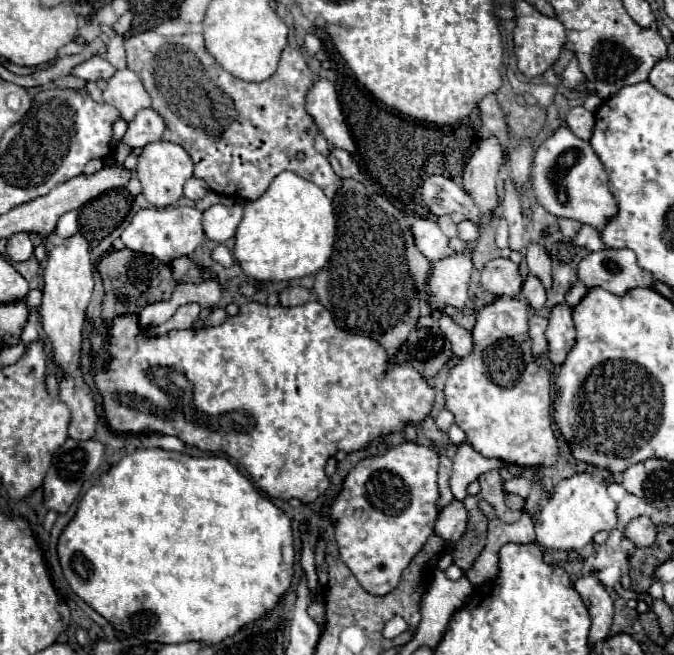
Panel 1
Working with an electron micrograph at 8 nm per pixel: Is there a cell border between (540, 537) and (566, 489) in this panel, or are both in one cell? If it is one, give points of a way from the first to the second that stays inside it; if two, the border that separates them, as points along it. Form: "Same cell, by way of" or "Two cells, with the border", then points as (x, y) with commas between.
Same cell, by way of (550, 515)

